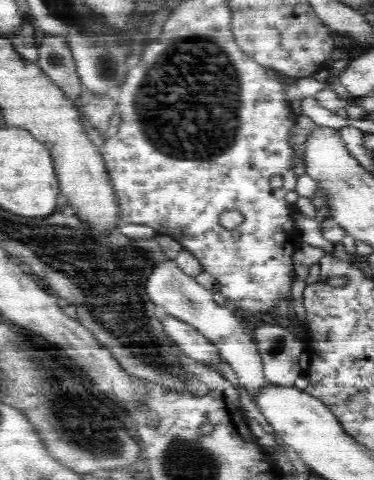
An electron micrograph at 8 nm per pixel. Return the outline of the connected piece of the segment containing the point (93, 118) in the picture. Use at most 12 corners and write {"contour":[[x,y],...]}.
{"contour":[[84,88],[77,99],[80,114],[105,137],[118,102]]}

